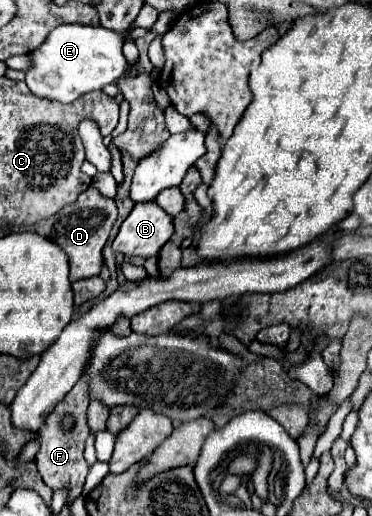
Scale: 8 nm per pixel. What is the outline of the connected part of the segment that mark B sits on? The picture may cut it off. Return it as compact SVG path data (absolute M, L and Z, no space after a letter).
M155 202L135 204L131 214L119 228L113 240L113 250L129 256L149 258L159 254L161 246L171 238L173 222Z

